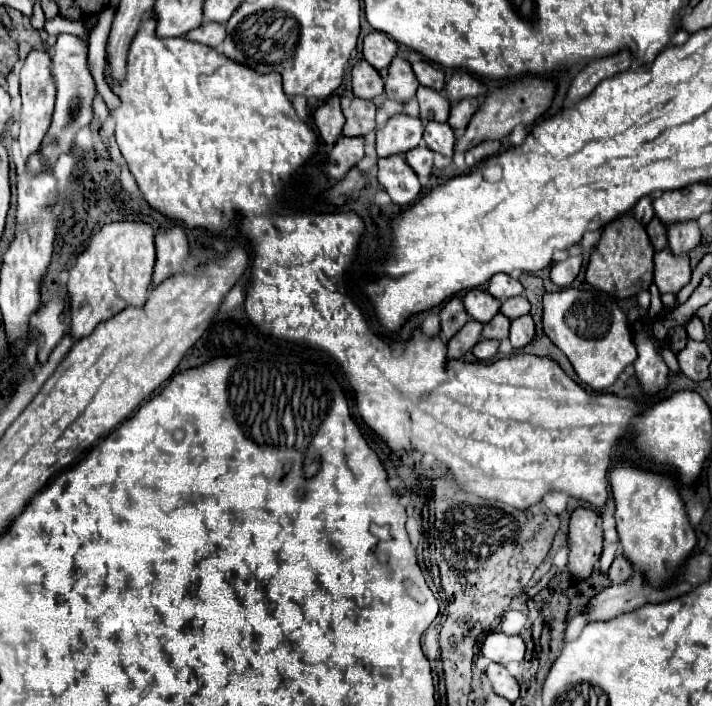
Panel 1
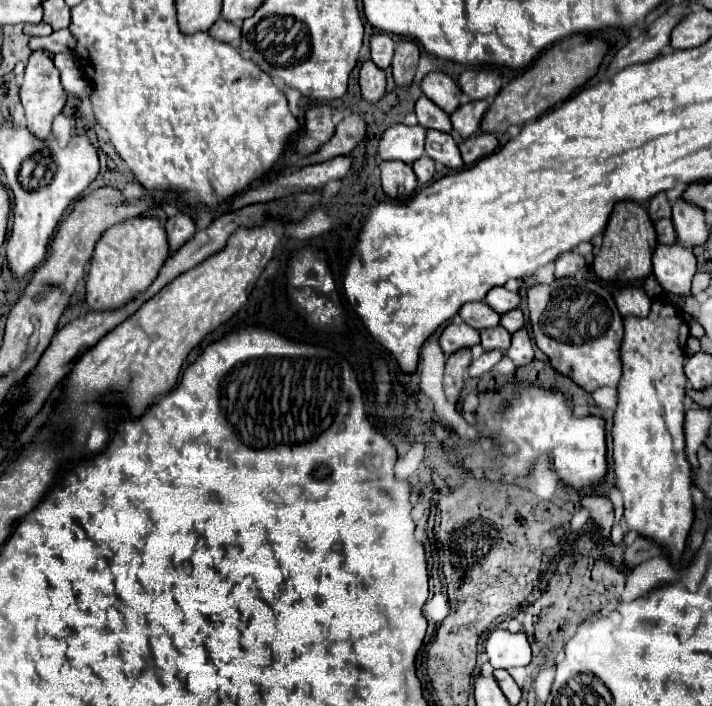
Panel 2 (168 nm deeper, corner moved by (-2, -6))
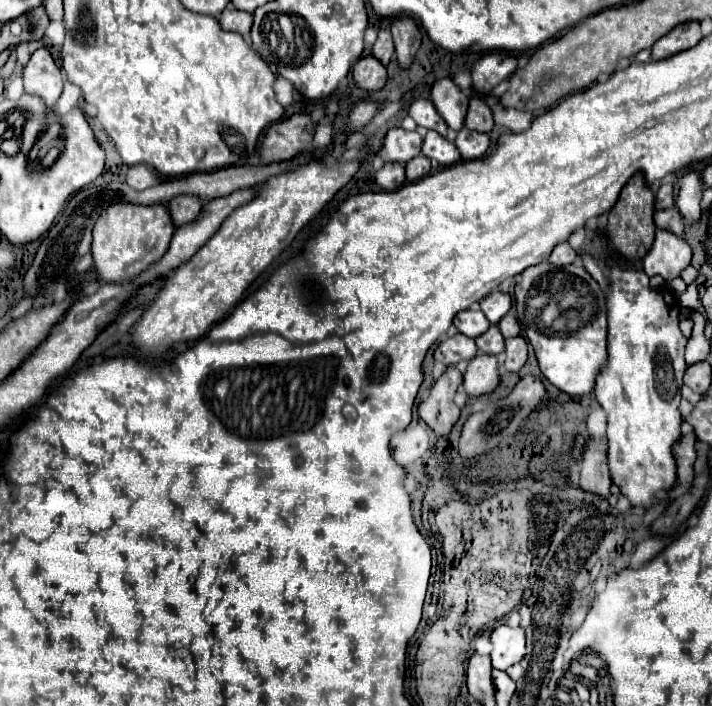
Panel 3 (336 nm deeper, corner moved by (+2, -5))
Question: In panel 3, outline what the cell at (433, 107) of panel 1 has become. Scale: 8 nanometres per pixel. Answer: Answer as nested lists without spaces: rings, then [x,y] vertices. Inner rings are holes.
[[[428,99],[414,101],[414,103],[410,105],[408,115],[416,121],[416,125],[426,127],[426,129],[432,129],[432,131],[440,133],[442,137],[446,137],[448,127],[446,127],[444,119],[438,115],[438,111],[436,111],[436,107],[432,105],[432,101],[428,101]]]

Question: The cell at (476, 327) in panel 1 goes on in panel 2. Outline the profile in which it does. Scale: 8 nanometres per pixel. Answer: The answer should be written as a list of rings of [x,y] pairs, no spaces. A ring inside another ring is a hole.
[[[460,348],[448,356],[444,370],[444,392],[450,402],[458,402],[460,390],[464,386],[464,370],[470,366],[470,362],[472,362],[470,348]]]

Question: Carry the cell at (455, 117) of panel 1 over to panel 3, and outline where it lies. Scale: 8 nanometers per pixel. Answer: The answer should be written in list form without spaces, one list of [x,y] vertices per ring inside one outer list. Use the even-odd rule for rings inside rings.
[[[480,97],[470,99],[470,107],[468,107],[468,115],[466,115],[464,125],[468,129],[480,131],[480,133],[490,133],[490,129],[494,127],[494,121],[492,121],[492,111],[484,103],[484,99],[480,99]]]

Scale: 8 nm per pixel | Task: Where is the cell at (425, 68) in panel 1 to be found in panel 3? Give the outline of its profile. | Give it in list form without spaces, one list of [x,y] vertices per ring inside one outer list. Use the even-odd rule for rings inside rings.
[[[452,79],[436,81],[430,97],[446,125],[454,131],[460,131],[464,127],[464,117],[468,111],[468,97],[454,85],[454,81]]]

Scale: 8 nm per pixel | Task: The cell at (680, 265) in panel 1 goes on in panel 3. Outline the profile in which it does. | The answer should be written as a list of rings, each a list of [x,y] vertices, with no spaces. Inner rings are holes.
[[[656,229],[656,239],[648,249],[642,267],[648,277],[662,275],[666,283],[676,279],[684,267],[690,265],[692,249],[690,245],[670,231]]]

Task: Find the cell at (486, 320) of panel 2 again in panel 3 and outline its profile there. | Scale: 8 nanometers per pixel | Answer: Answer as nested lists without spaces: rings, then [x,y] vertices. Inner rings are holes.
[[[470,309],[460,311],[454,317],[454,325],[462,335],[466,335],[470,339],[476,339],[478,335],[482,335],[490,327],[490,323],[482,311],[470,311]]]

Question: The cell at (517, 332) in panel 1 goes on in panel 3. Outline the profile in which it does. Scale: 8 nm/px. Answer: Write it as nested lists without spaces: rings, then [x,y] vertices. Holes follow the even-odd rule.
[[[512,337],[506,339],[506,369],[508,371],[520,371],[528,357],[528,345],[524,337]]]

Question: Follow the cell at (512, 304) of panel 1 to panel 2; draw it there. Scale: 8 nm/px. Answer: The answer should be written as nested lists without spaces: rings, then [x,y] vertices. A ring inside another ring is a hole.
[[[516,308],[516,310],[510,310],[510,312],[502,314],[500,324],[502,324],[510,334],[514,334],[514,332],[516,332],[516,330],[520,330],[526,322],[524,322],[524,314],[522,314],[522,310],[520,310],[520,308]]]

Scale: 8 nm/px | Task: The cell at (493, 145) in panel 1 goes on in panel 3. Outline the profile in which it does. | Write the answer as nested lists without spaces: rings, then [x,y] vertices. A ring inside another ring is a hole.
[[[462,127],[458,131],[458,137],[456,137],[456,147],[460,149],[464,161],[480,159],[488,153],[490,137],[486,133],[478,133],[478,131],[470,131],[470,129]]]

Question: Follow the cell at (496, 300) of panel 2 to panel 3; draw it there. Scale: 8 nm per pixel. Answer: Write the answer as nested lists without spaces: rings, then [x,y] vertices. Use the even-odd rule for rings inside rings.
[[[494,291],[494,293],[490,293],[488,297],[484,297],[480,301],[480,307],[482,307],[486,319],[492,325],[498,325],[498,321],[510,311],[510,305],[512,305],[510,295],[508,293],[500,293],[500,291]]]

